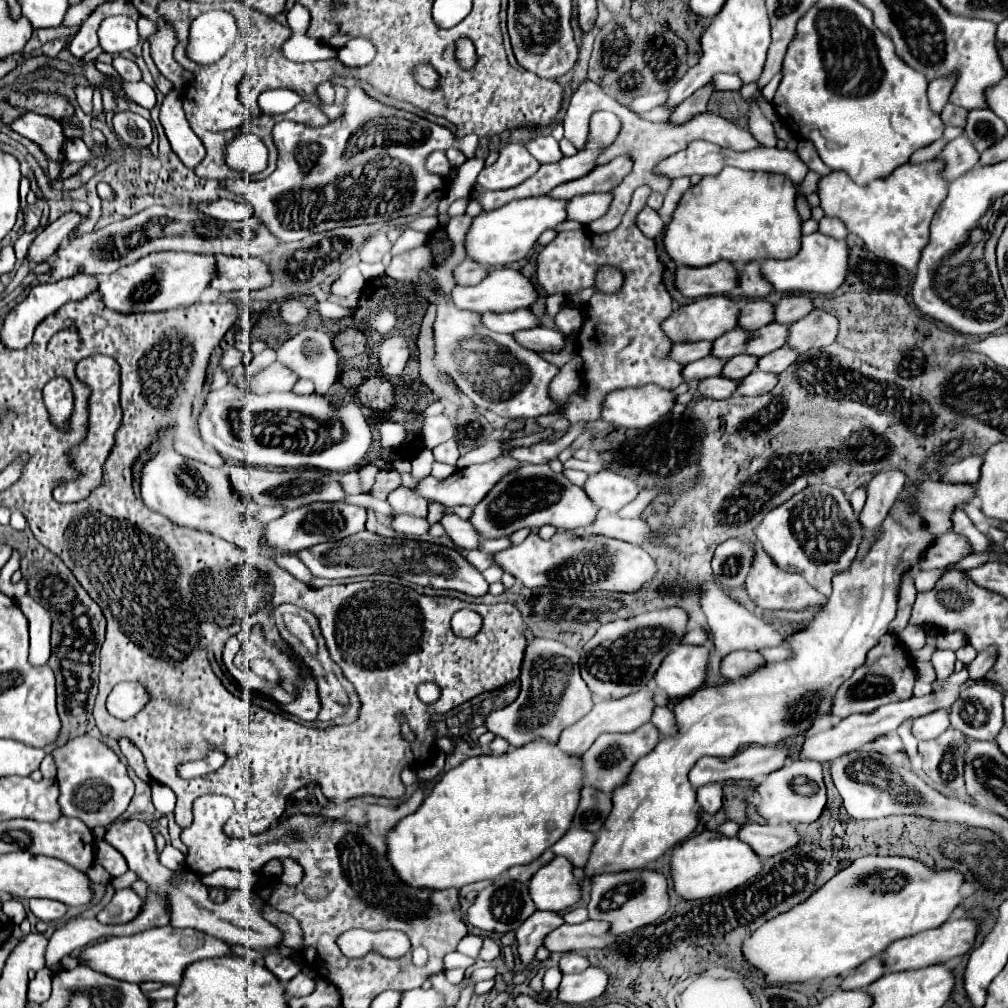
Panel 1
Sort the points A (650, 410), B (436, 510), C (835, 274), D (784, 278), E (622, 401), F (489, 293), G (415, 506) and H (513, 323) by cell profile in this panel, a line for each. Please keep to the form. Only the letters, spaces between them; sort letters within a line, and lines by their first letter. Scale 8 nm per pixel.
A E
B
C D
F
G
H

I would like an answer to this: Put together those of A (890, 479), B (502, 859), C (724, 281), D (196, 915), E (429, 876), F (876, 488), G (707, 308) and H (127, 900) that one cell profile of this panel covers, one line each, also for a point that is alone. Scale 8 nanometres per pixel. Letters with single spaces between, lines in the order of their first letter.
A F
B E
C
D
G
H

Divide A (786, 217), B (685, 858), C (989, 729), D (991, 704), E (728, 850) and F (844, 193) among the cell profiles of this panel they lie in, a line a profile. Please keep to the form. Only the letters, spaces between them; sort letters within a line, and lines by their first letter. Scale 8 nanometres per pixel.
A
B E
C D
F

